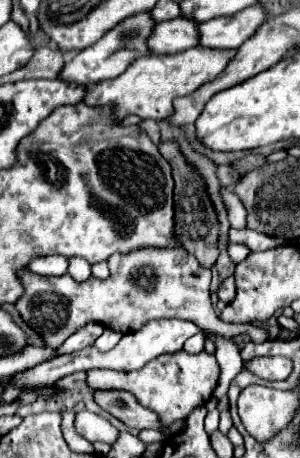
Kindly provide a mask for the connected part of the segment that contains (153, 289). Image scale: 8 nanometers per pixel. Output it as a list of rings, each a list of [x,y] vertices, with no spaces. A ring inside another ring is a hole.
[[[144,248],[110,260],[112,274],[108,280],[88,278],[86,282],[76,282],[68,274],[40,276],[30,270],[20,272],[26,292],[16,302],[16,308],[26,324],[44,336],[48,346],[60,346],[88,322],[100,322],[106,328],[114,328],[114,332],[126,334],[140,330],[146,322],[156,318],[188,320],[214,336],[236,338],[238,334],[248,334],[256,343],[268,340],[268,334],[262,328],[249,323],[228,324],[216,316],[210,302],[210,270],[202,268],[192,254],[184,252],[184,248]]]

